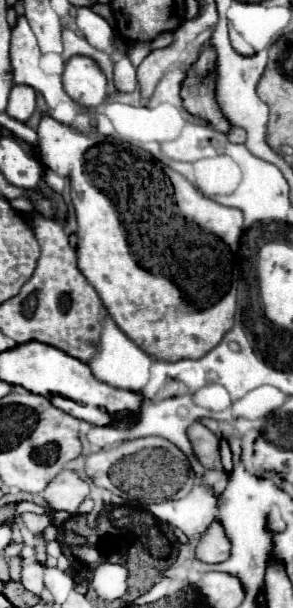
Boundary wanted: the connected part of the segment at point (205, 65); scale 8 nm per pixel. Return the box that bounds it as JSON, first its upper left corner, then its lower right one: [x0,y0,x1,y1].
[180,44,232,134]

